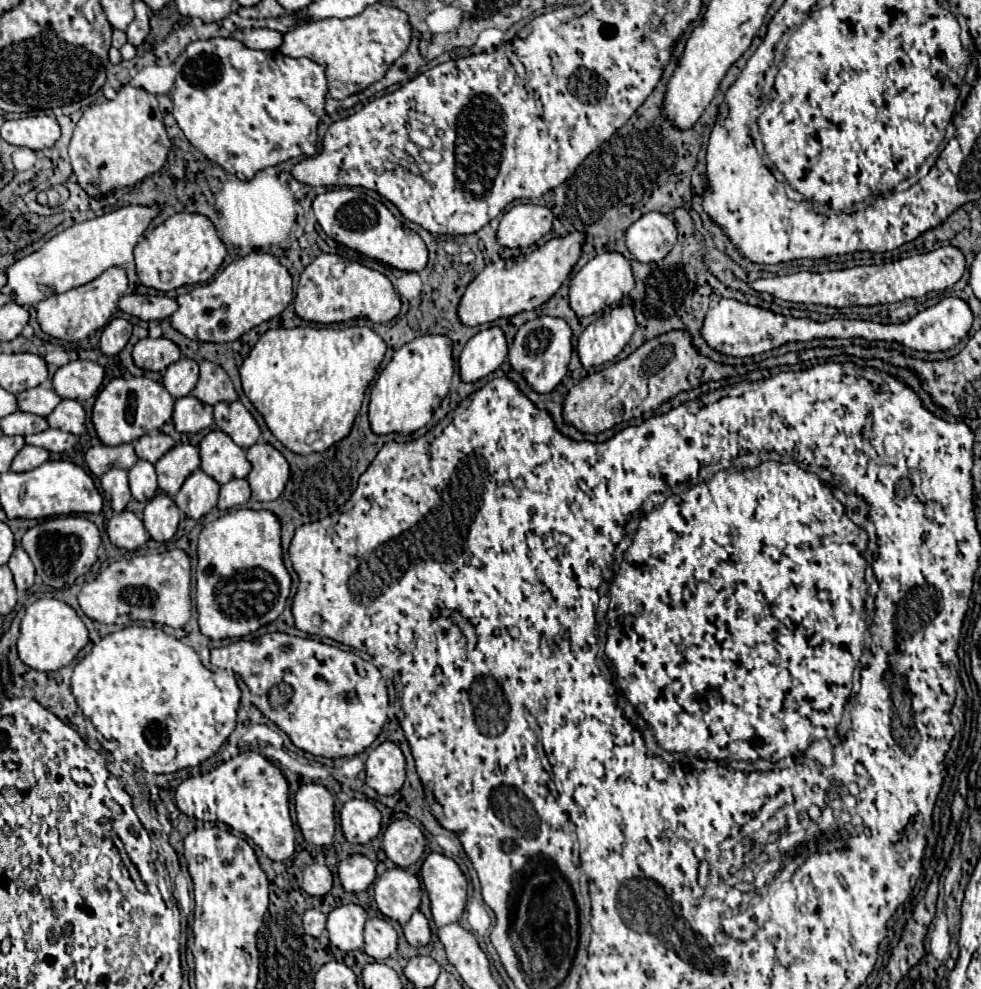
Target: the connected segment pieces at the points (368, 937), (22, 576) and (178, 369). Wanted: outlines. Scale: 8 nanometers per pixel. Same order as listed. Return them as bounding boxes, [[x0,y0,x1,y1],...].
[[364,919,398,961],[8,547,34,593],[162,359,198,399]]

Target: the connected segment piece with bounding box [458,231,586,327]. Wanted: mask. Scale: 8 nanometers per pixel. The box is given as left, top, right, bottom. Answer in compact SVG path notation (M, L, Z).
M572 231L570 235L550 239L544 245L536 247L530 253L524 253L514 259L502 259L498 263L486 265L476 279L466 287L466 293L458 307L458 317L464 325L476 327L482 323L492 323L500 317L512 317L520 311L532 311L546 303L566 281L572 267L582 255L582 243L586 235Z

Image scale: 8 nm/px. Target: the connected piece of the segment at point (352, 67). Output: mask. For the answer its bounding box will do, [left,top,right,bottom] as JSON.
[280,3,412,99]

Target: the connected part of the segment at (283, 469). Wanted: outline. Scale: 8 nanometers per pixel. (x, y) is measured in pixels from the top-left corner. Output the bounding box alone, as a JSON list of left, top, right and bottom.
[246,441,290,501]

